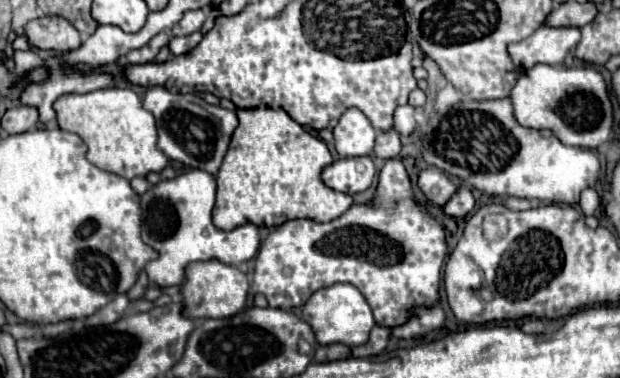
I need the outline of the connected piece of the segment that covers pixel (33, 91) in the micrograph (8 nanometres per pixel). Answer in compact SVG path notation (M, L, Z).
M52 69L50 77L44 83L28 83L20 95L22 105L34 105L40 113L40 121L46 125L55 121L56 113L52 103L64 93L90 93L92 89L104 89L112 85L112 77L106 73L64 73Z

